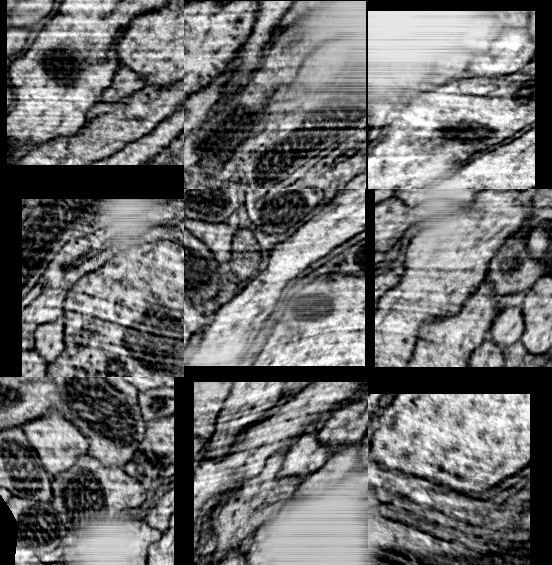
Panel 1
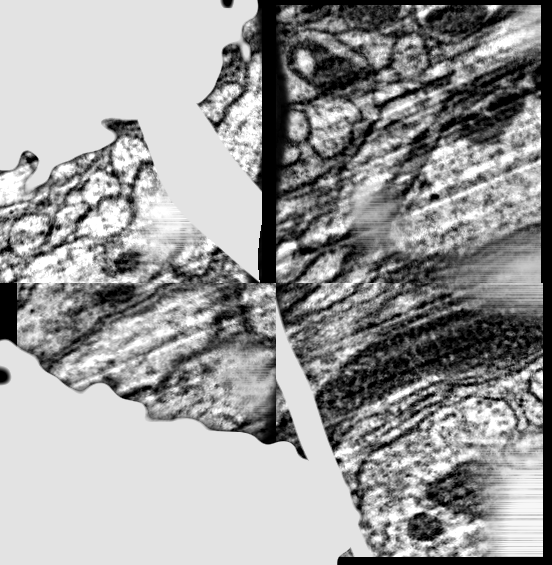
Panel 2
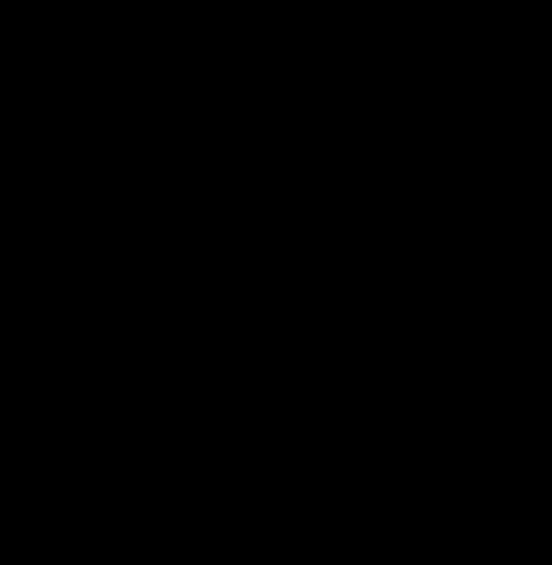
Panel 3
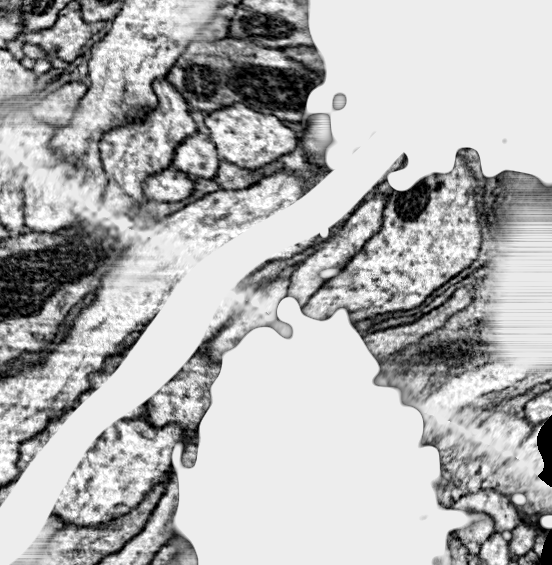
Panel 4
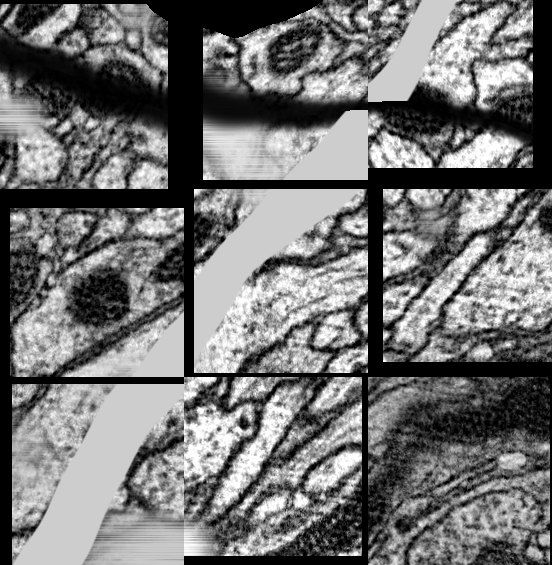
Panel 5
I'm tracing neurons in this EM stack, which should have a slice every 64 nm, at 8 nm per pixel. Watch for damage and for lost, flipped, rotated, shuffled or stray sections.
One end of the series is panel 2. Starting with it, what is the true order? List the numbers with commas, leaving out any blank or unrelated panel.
2, 1, 5, 4

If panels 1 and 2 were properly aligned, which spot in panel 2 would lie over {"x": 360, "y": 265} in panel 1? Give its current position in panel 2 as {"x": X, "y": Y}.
{"x": 536, "y": 86}

